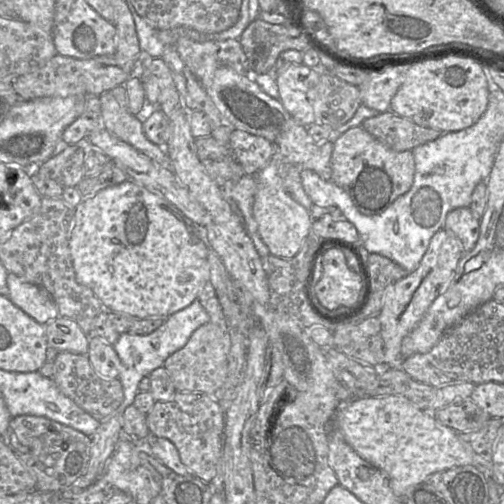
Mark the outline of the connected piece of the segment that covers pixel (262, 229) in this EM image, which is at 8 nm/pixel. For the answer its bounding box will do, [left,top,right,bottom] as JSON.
[252,158,313,258]

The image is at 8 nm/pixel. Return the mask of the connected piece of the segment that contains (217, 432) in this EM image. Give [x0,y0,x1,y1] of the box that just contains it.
[146,392,225,483]

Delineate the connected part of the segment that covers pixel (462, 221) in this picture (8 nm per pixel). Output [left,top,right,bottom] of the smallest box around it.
[442,207,480,252]

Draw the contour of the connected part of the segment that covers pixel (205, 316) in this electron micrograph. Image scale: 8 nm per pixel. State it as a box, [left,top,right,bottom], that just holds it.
[113,300,211,416]

